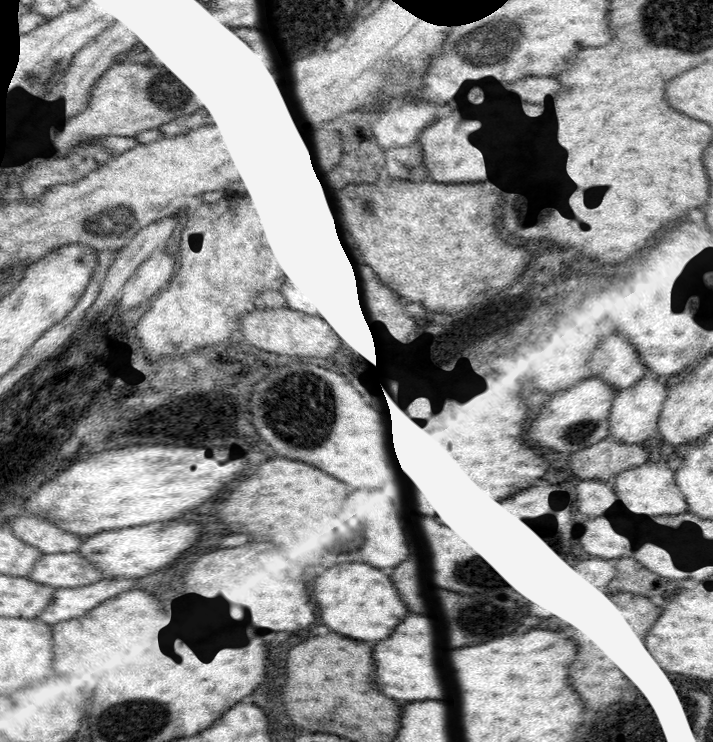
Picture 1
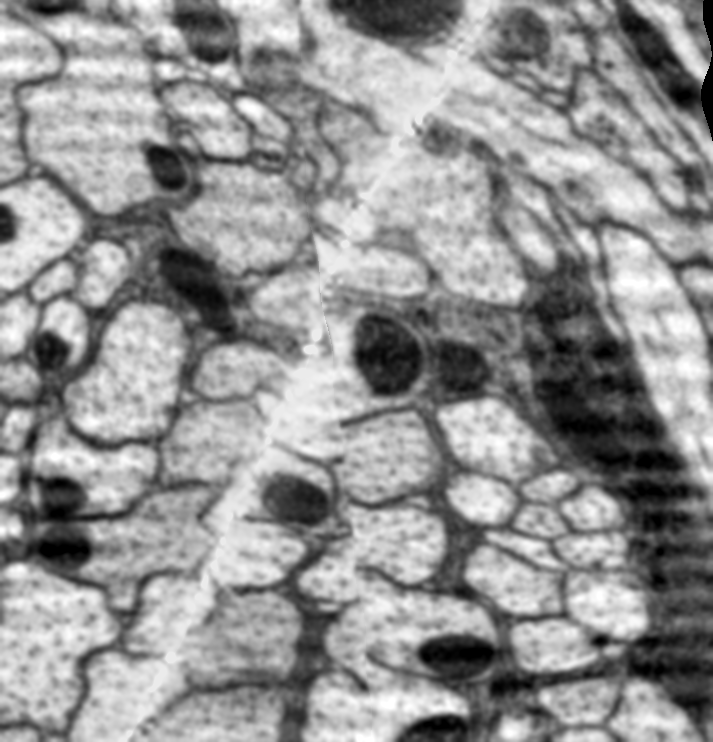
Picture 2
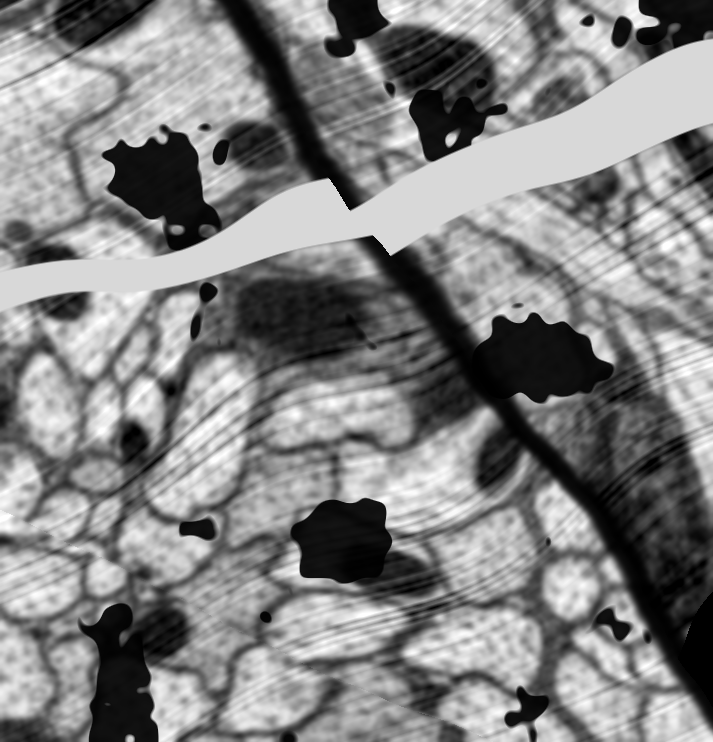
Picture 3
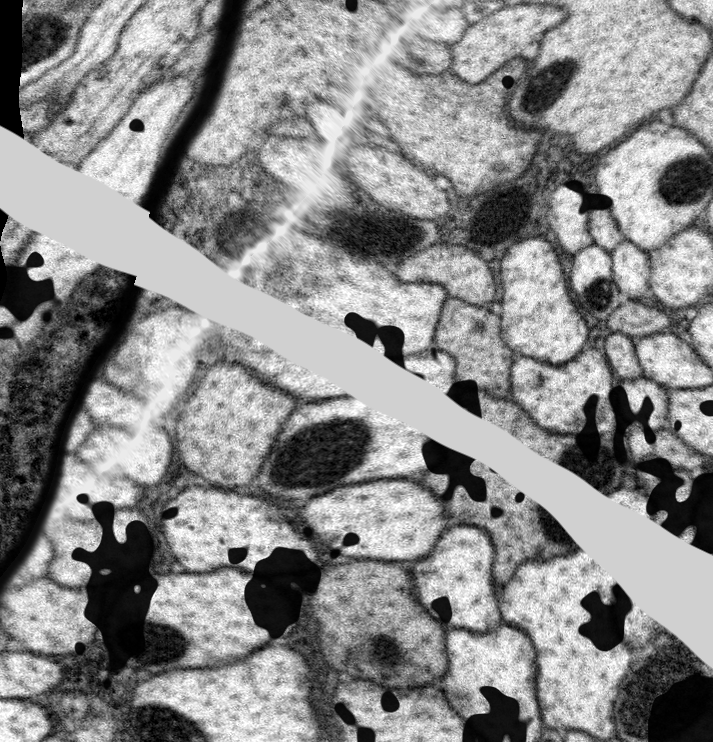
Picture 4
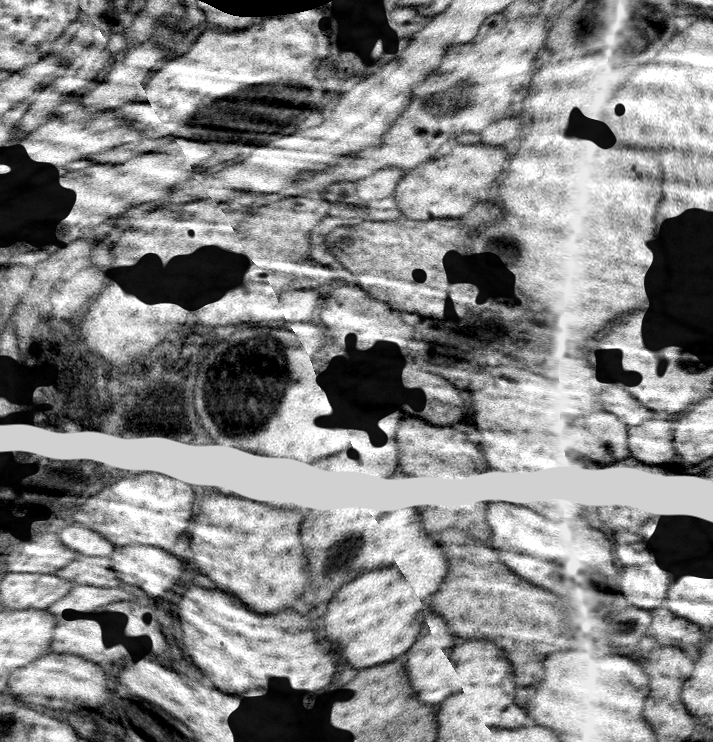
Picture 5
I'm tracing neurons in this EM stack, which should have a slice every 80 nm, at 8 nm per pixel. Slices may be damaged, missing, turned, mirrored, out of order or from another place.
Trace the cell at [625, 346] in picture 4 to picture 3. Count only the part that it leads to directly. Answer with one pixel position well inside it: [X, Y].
[107, 513]

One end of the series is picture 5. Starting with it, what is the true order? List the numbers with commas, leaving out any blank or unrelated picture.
5, 1, 2, 3, 4

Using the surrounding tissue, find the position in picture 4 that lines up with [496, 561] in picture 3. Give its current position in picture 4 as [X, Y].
[212, 436]

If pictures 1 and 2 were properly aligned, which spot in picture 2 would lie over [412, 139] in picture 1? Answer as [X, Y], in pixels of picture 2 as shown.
[266, 136]

